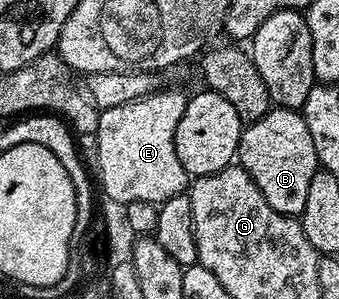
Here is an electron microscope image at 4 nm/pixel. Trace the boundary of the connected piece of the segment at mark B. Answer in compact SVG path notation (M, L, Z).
M272 106L262 118L247 125L240 133L238 163L254 178L254 186L262 190L262 198L266 198L274 210L299 217L306 206L310 178L314 178L318 163L309 127L297 109Z

